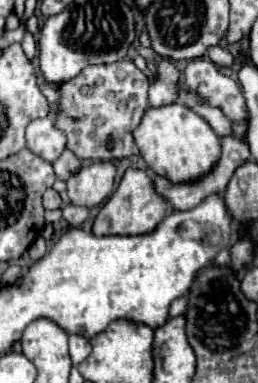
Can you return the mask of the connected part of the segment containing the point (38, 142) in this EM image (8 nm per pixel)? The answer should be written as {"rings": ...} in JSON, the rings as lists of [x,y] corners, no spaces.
{"rings":[[[41,85],[41,91],[49,99],[51,111],[43,119],[35,119],[27,125],[27,149],[35,151],[41,159],[47,159],[47,163],[55,163],[55,159],[65,149],[65,133],[59,131],[55,123],[55,103],[57,103],[57,87],[55,85]]]}

